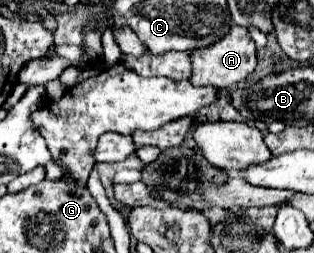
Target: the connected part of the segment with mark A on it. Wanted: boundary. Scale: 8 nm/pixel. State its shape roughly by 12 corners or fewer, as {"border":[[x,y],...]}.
{"border":[[247,29],[191,53],[193,85],[231,87],[257,65]]}

